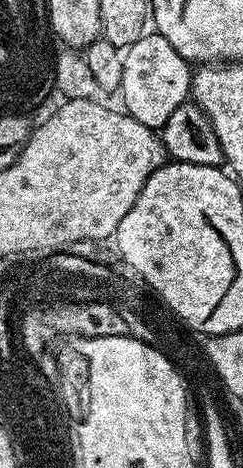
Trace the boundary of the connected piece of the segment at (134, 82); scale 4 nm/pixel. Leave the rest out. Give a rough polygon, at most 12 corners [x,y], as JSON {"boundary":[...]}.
{"boundary":[[157,32],[122,56],[121,105],[149,130],[192,94],[192,66]]}

